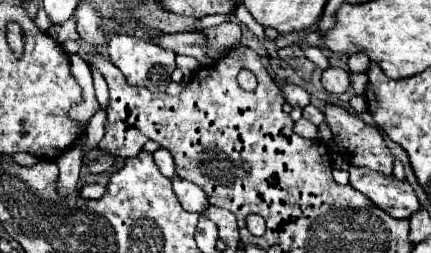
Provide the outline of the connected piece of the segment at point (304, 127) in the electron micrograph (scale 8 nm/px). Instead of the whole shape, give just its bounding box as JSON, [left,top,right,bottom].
[294,119,318,139]

